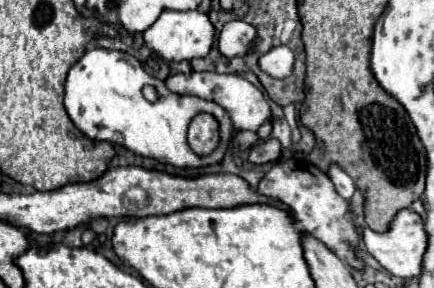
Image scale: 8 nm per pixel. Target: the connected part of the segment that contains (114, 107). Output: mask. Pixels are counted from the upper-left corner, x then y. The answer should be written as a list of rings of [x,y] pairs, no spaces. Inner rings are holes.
[[[90,48],[70,68],[64,106],[74,126],[88,138],[126,146],[138,156],[150,156],[160,164],[170,164],[174,168],[204,168],[222,162],[234,134],[230,117],[224,108],[220,108],[220,104],[200,100],[198,96],[176,96],[164,86],[162,80],[146,74],[134,56],[104,48]],[[146,84],[152,84],[158,90],[158,102],[152,104],[142,96],[142,88]],[[196,112],[210,113],[220,124],[220,146],[210,156],[194,154],[186,140],[188,124]]]

